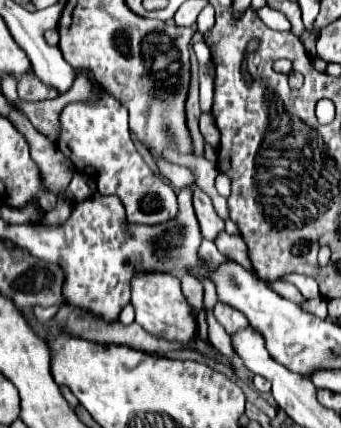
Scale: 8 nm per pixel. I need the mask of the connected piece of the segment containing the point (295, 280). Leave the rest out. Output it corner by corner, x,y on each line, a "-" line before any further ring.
285,275
283,277
285,281
289,281
289,283
293,283
299,291
301,291
301,295
305,297
305,299
315,299
315,297
319,297
319,287
317,287
317,281
313,281
313,279
309,279
309,277
305,277
305,275

